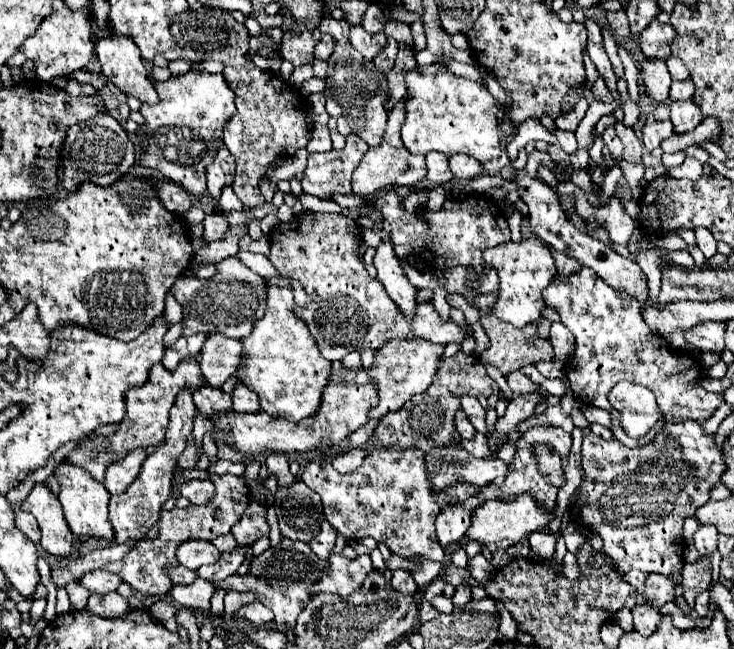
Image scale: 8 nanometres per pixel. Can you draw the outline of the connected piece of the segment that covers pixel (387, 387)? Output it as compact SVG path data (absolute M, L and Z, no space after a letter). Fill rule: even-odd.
M413 339L413 341L387 341L387 345L375 351L375 361L369 369L371 381L377 385L379 405L371 409L371 419L381 419L391 411L399 411L413 395L427 391L431 385L437 369L439 369L439 355L443 353L441 345L431 345L431 341Z

